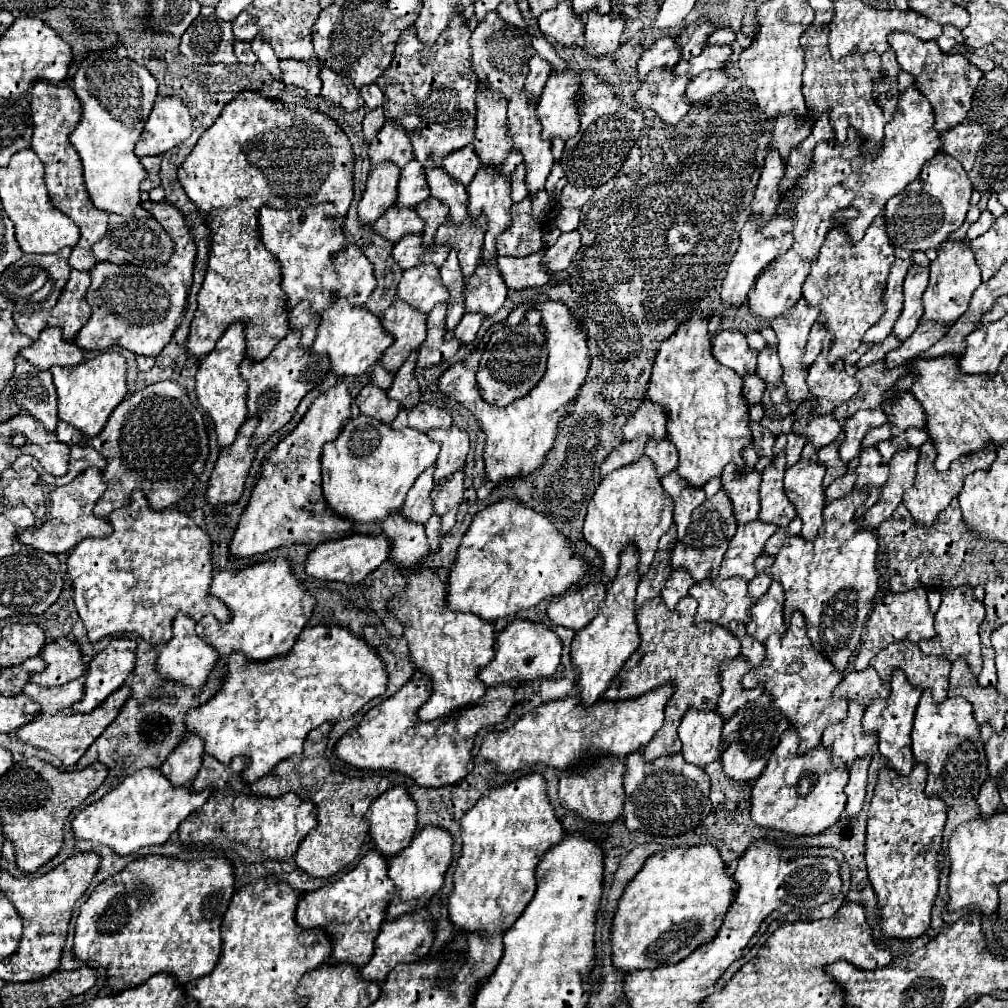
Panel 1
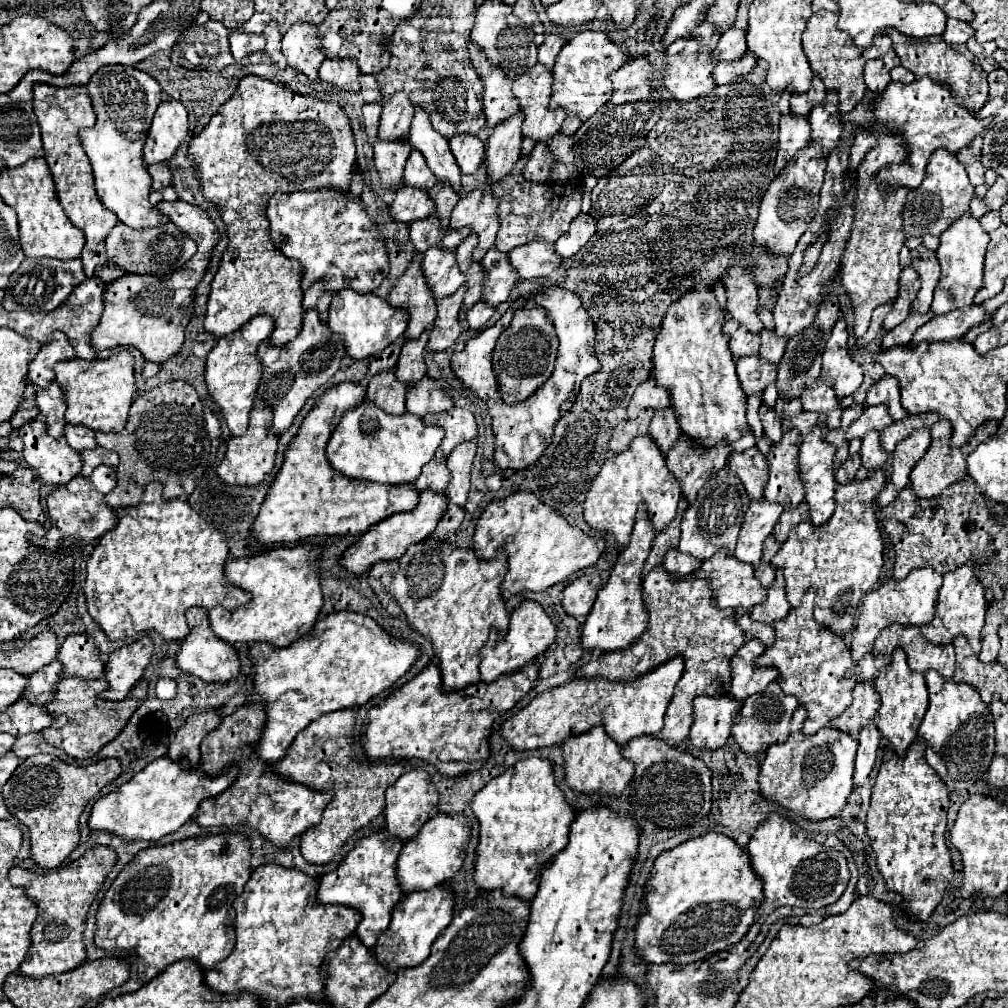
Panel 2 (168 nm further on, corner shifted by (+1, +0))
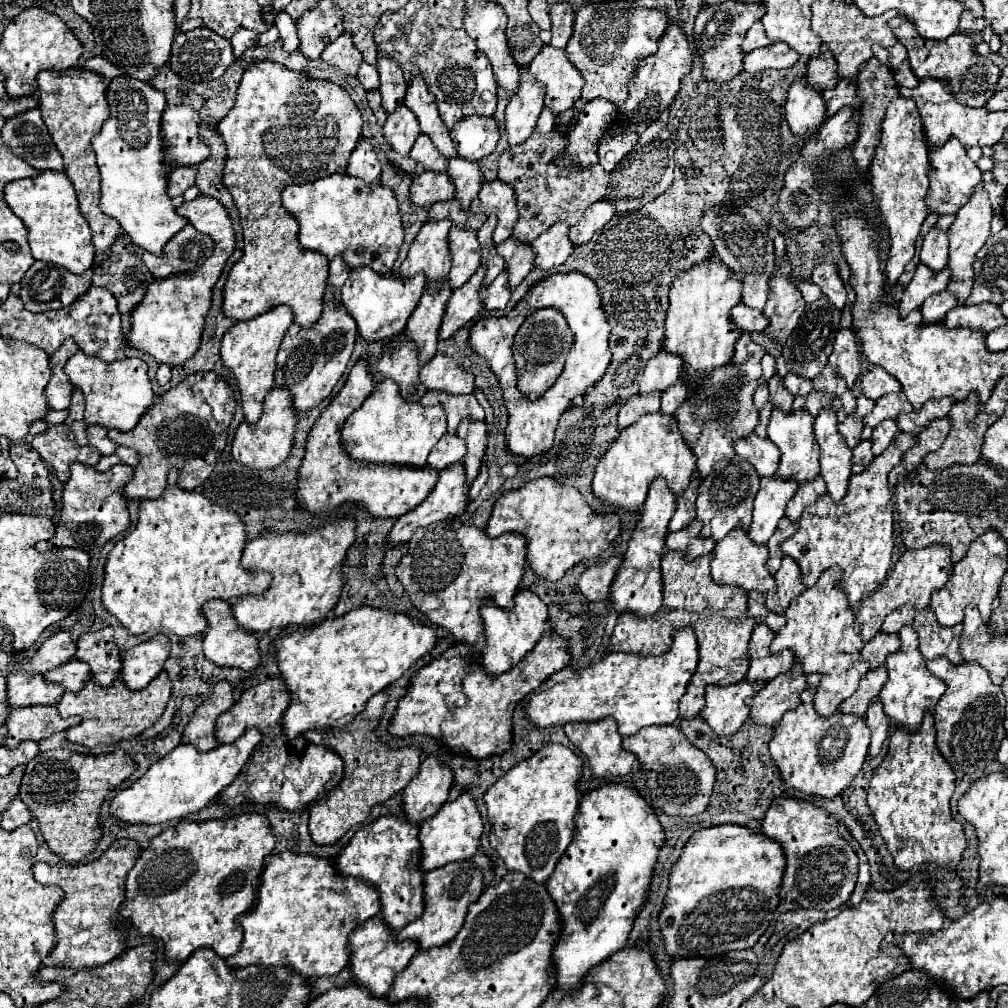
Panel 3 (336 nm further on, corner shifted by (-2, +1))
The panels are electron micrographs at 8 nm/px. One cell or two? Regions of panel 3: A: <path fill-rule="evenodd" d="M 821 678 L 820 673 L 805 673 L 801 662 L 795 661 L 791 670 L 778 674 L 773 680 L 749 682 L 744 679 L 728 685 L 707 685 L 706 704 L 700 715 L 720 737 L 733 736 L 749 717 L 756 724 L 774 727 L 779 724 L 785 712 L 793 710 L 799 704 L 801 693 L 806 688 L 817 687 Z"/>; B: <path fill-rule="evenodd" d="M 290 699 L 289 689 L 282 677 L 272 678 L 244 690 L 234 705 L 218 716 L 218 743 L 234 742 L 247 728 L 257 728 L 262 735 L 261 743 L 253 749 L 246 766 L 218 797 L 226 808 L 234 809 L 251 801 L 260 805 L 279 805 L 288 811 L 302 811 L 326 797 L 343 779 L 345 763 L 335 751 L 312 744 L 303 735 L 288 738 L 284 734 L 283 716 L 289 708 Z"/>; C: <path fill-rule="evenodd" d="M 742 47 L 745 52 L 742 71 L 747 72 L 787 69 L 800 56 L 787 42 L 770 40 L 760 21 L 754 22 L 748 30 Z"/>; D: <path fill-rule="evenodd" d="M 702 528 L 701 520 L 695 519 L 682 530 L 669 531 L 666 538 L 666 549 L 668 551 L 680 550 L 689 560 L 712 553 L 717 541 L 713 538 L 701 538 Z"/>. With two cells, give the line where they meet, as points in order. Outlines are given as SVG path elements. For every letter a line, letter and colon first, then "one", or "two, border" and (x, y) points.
A: two, border (766, 681), (752, 696), (750, 716)
B: one
C: two, border (774, 43), (759, 47), (745, 53)
D: one

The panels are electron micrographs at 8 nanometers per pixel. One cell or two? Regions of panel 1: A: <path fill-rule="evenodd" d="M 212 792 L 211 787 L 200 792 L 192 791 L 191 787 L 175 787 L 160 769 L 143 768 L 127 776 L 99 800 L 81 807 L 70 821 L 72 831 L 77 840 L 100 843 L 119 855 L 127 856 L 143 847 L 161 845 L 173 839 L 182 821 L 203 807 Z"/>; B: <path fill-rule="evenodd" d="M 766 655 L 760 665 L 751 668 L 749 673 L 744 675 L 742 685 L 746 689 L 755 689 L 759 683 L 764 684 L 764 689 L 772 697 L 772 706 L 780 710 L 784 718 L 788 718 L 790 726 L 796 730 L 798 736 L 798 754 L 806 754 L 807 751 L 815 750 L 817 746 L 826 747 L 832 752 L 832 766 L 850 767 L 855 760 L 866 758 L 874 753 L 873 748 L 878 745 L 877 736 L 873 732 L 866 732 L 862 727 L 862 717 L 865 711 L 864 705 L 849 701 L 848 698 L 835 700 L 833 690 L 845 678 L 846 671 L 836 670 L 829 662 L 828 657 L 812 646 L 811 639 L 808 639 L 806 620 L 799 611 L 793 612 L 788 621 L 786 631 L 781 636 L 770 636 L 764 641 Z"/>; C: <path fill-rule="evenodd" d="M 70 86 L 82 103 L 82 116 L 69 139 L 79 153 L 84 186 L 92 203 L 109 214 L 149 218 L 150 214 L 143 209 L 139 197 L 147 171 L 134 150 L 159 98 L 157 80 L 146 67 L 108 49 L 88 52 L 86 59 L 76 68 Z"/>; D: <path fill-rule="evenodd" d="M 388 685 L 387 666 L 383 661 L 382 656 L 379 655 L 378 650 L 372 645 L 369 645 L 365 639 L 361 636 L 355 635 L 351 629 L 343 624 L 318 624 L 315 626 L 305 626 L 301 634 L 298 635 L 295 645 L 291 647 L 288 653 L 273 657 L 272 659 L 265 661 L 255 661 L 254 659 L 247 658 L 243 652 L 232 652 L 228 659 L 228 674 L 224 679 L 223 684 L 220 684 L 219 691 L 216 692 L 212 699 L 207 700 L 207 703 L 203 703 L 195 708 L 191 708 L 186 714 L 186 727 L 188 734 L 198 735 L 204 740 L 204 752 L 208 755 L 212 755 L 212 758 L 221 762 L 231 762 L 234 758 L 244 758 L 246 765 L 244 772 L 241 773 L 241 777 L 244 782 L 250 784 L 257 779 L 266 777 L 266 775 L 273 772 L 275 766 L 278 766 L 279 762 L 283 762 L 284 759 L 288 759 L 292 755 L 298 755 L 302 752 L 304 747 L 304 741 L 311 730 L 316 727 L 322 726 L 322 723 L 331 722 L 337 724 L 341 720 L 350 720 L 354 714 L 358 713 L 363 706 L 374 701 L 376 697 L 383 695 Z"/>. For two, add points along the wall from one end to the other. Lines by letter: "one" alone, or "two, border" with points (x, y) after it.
A: one
B: two, border (849, 701), (845, 717), (839, 722), (830, 724), (823, 731), (820, 745)
C: one
D: one

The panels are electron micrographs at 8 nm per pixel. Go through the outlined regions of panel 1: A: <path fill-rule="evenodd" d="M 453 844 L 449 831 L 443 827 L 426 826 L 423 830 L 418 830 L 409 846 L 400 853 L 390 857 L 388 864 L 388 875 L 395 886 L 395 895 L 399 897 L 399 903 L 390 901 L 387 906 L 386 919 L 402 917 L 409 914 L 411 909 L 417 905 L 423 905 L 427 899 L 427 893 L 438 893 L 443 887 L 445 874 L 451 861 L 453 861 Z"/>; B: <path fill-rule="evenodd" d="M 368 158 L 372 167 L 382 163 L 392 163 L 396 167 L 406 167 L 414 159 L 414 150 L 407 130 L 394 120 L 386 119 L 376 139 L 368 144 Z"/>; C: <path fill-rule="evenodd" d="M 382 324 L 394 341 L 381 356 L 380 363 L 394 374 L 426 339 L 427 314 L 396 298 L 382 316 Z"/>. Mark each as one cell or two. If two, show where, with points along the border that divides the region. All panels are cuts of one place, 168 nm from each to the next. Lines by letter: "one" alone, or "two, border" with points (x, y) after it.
A: one
B: one
C: one

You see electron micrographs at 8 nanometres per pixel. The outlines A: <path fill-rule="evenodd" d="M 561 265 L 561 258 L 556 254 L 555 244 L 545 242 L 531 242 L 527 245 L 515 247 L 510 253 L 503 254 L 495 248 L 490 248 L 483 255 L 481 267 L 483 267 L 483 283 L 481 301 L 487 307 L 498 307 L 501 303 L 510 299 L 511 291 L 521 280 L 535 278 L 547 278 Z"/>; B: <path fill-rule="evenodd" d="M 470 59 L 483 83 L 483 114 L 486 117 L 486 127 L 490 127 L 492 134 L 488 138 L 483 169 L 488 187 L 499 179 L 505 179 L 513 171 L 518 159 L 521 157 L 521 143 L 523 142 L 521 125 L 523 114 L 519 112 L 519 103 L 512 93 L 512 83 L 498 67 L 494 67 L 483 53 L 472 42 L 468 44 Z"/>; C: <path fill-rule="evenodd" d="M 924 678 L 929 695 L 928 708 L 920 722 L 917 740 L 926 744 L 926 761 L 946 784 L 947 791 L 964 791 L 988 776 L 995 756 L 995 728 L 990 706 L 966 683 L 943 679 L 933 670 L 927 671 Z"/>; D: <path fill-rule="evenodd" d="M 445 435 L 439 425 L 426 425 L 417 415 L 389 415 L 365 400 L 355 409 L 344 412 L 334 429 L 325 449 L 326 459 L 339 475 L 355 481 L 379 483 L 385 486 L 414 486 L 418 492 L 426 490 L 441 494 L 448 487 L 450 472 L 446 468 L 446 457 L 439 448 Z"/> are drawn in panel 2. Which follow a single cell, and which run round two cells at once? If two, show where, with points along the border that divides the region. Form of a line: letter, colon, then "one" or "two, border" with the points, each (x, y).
A: two, border (507, 254), (506, 257), (509, 260), (510, 267), (520, 280)
B: two, border (519, 112), (497, 125), (493, 130)
C: one
D: two, border (438, 447), (433, 456), (421, 468), (420, 474), (412, 484)

